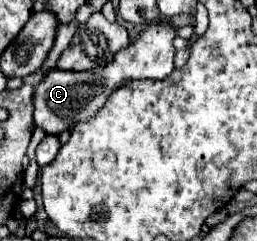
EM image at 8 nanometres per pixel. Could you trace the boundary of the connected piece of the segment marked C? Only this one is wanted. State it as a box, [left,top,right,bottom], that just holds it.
[34,22,176,136]

